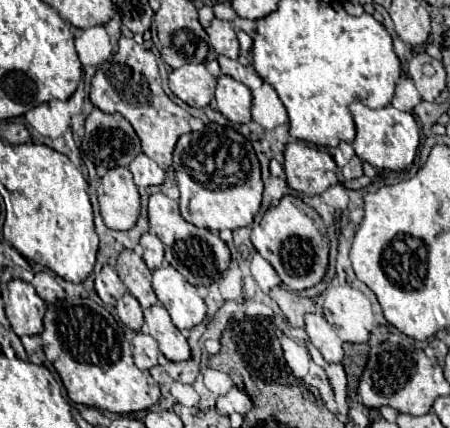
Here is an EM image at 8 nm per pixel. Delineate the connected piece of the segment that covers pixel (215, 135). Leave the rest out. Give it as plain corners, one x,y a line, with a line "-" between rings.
207,123
201,133
181,135
173,151
173,171
181,191
179,207
185,221
209,231
253,223
263,193
261,169
253,145
231,125

